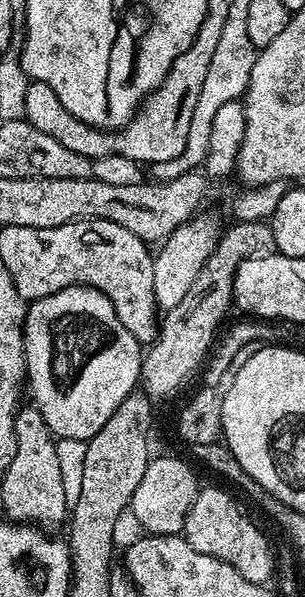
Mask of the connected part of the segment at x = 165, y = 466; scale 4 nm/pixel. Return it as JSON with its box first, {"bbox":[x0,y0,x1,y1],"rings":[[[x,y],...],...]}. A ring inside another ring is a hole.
{"bbox":[130,457,200,536],"rings":[[[151,457],[144,472],[144,480],[136,484],[136,492],[130,498],[132,514],[143,526],[147,535],[164,534],[178,536],[186,529],[186,517],[196,500],[200,489],[200,481],[194,470],[186,462],[178,458]]]}

